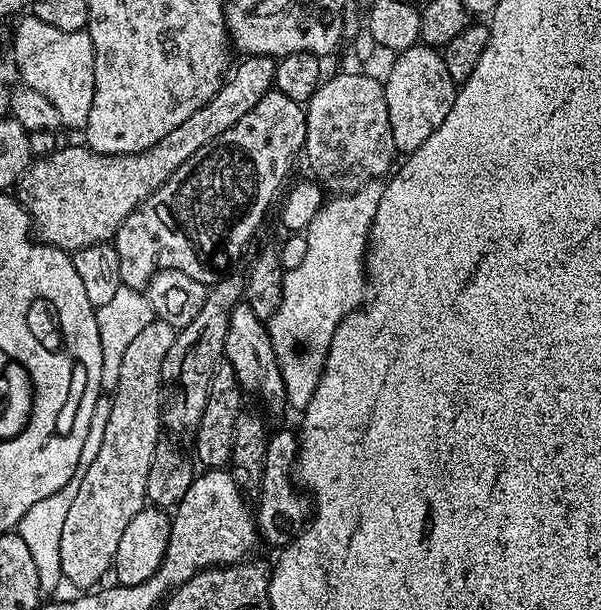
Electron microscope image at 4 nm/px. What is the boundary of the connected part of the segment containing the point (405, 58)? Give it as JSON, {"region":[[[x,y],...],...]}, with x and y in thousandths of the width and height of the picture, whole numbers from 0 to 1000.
{"region":[[[699,69],[662,87],[637,131],[641,164],[647,174],[647,203],[654,207],[654,233],[666,251],[682,252],[702,239],[707,226],[740,200],[740,187],[757,166],[760,139],[747,128],[735,84]]]}

